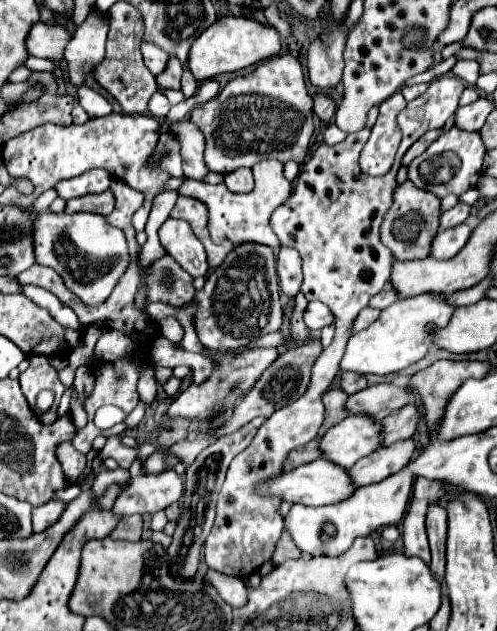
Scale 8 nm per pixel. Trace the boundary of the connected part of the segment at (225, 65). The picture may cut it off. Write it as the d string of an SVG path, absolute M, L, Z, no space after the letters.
M224 16L216 20L208 30L204 30L196 38L196 42L192 42L188 54L188 70L198 82L202 82L226 72L238 72L260 60L272 58L278 52L280 52L280 36L274 28L262 26L260 22L244 16Z

